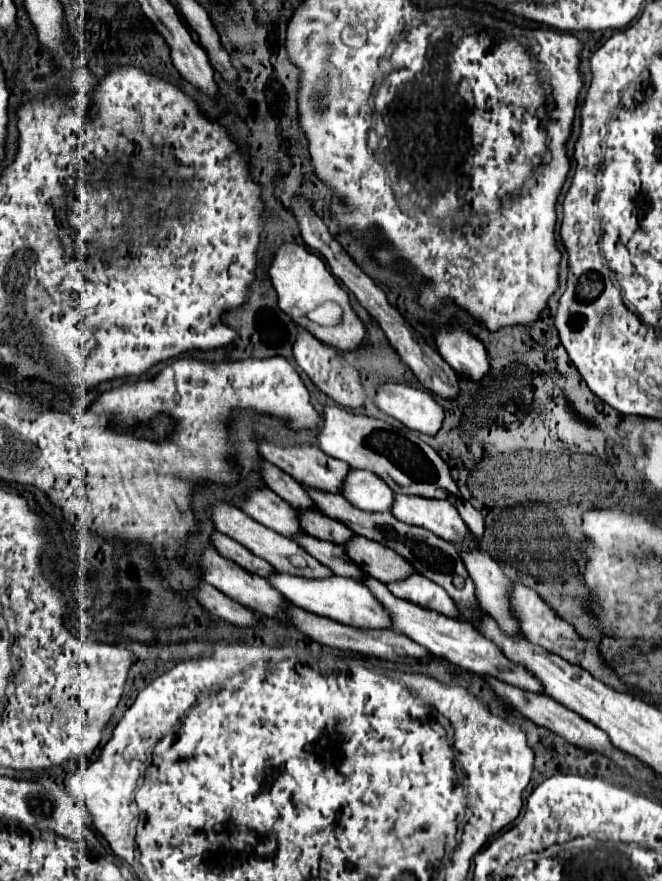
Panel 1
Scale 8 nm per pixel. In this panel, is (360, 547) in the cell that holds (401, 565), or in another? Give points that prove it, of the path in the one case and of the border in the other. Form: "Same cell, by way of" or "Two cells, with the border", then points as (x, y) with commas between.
Same cell, by way of (380, 558)

